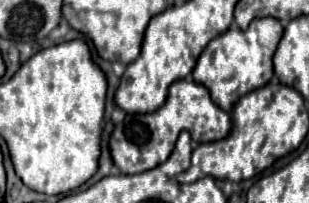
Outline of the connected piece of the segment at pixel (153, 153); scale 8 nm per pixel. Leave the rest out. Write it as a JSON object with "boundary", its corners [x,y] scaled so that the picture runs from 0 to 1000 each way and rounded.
{"boundary":[[[583,389],[550,419],[544,488],[518,537],[472,567],[414,567],[401,606],[369,635],[356,685],[356,744],[369,803],[388,823],[395,852],[466,852],[479,833],[524,813],[550,773],[589,635],[615,645],[634,704],[680,704],[744,665],[744,626],[751,626],[744,557],[718,547],[680,488],[667,429],[608,389]]]}

